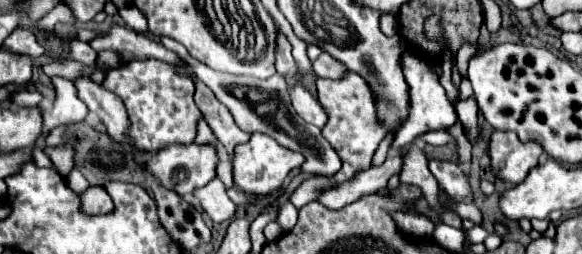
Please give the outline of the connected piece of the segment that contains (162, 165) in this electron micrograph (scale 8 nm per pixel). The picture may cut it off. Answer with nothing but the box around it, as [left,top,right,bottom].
[144,143,218,195]

